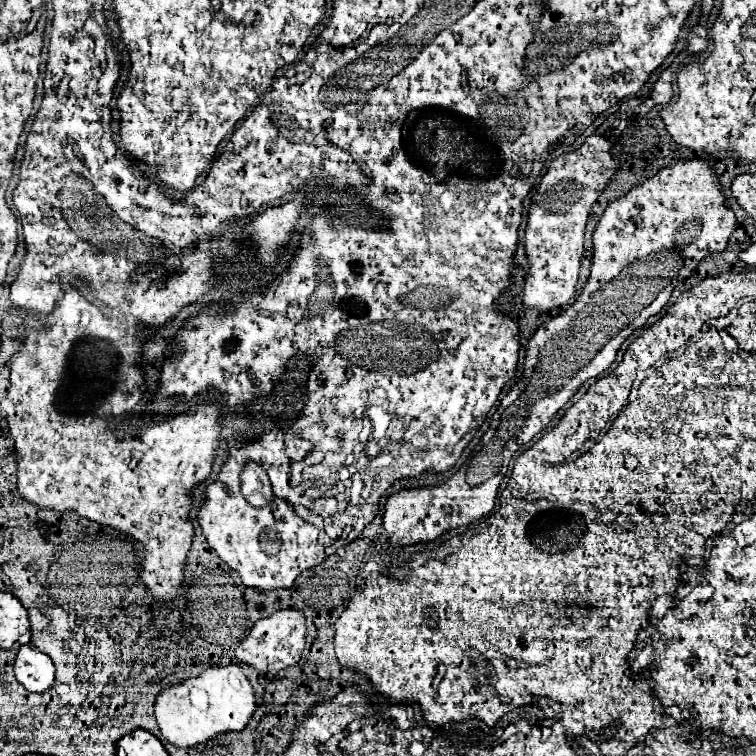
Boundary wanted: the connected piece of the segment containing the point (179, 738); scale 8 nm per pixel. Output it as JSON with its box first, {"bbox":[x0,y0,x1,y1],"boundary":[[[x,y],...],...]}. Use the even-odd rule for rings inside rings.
{"bbox":[154,663,254,749],"boundary":[[[236,663],[208,665],[200,671],[198,677],[164,687],[154,703],[154,715],[164,739],[184,749],[206,743],[218,733],[244,729],[254,709],[254,689]]]}

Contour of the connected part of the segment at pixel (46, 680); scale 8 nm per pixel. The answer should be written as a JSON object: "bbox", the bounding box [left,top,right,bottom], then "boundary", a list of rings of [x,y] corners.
{"bbox":[14,645,54,693],"boundary":[[[24,645],[18,649],[16,661],[14,661],[14,673],[18,683],[22,683],[28,691],[44,693],[54,683],[52,659],[46,653],[32,649],[30,645]]]}

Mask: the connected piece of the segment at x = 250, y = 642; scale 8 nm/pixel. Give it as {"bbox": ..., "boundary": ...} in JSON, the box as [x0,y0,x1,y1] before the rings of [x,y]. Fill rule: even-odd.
{"bbox":[236,609,306,671],"boundary":[[[286,609],[286,611],[276,611],[270,617],[264,617],[254,623],[250,629],[248,637],[240,641],[236,647],[236,659],[256,667],[258,671],[280,671],[290,665],[296,665],[300,659],[300,653],[304,649],[304,635],[306,625],[304,625],[304,615],[302,611],[296,609]]]}

